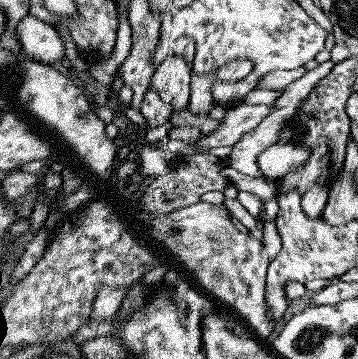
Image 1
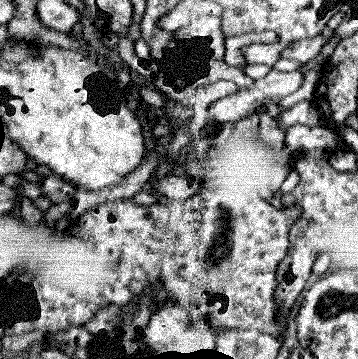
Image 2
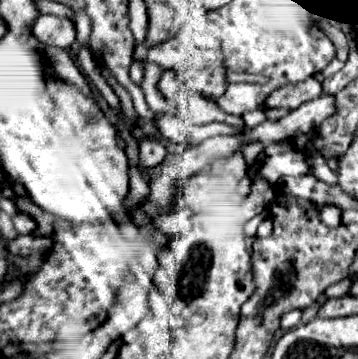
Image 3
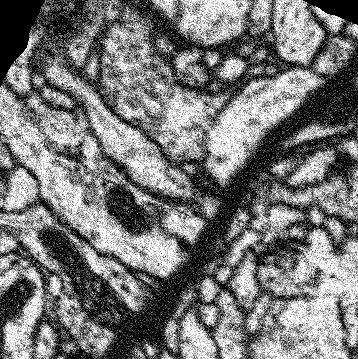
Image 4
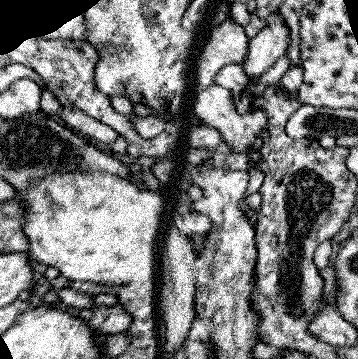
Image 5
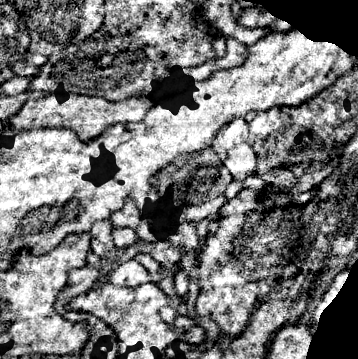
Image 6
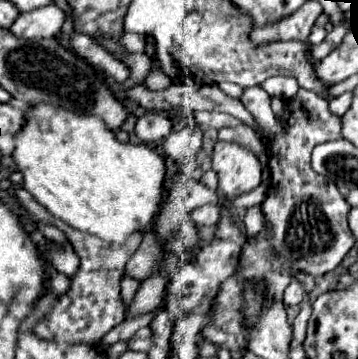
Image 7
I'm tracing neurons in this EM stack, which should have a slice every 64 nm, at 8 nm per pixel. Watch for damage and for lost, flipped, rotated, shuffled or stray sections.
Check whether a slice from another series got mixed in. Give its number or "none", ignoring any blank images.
6

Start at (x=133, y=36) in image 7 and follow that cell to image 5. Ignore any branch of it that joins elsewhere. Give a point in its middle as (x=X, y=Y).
(x=123, y=105)

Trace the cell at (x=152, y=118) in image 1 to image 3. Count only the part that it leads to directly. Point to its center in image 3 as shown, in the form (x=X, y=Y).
(x=169, y=84)

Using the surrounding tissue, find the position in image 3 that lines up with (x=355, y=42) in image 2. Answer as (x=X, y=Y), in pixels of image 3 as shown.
(x=349, y=96)

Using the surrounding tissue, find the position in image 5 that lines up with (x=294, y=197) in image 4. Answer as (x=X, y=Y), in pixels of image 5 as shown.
(x=128, y=131)

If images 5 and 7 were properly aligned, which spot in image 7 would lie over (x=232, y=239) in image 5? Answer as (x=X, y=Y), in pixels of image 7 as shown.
(x=225, y=238)

